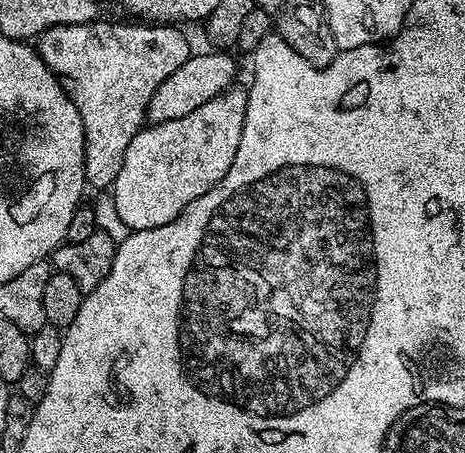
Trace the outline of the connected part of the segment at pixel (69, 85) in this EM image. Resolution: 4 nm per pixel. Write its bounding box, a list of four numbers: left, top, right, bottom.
[37,21,193,189]

